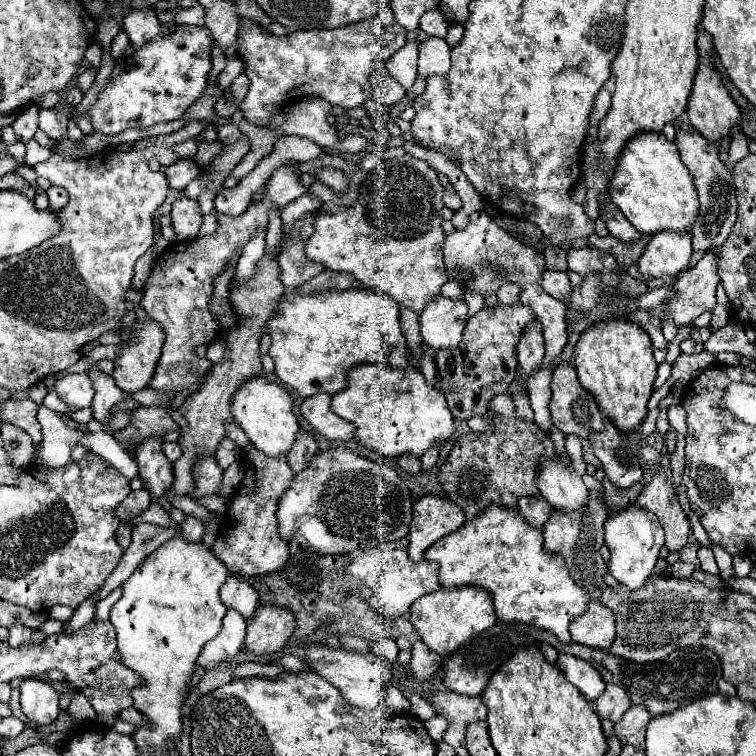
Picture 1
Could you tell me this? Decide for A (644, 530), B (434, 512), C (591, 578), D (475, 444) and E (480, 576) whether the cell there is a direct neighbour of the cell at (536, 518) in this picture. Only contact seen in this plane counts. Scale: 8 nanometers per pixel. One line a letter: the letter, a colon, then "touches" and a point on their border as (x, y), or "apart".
A: apart
B: apart
C: touches (547, 519)
D: touches (522, 496)
E: touches (527, 522)

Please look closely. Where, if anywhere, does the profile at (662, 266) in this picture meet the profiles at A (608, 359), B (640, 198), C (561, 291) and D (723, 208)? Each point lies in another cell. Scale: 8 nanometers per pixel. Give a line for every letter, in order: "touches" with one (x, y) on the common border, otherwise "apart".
A: apart
B: touches (670, 230)
C: apart
D: touches (692, 241)

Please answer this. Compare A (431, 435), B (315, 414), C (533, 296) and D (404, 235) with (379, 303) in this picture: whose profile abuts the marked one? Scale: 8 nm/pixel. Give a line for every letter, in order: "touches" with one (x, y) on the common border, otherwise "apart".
A: touches (362, 364)
B: touches (317, 393)
C: apart
D: touches (381, 292)

